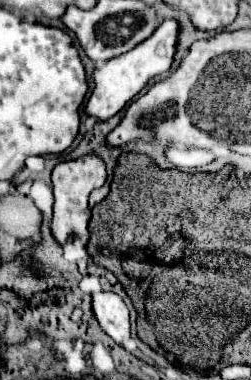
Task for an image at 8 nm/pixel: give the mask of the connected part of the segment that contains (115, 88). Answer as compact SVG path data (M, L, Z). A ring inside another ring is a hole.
M166 19L146 41L142 41L138 47L128 51L126 55L114 57L106 61L104 65L96 67L92 73L92 93L88 97L88 103L84 107L84 113L94 117L96 121L106 121L112 115L116 115L152 77L166 73L172 65L174 45L178 35L178 23L174 19Z

